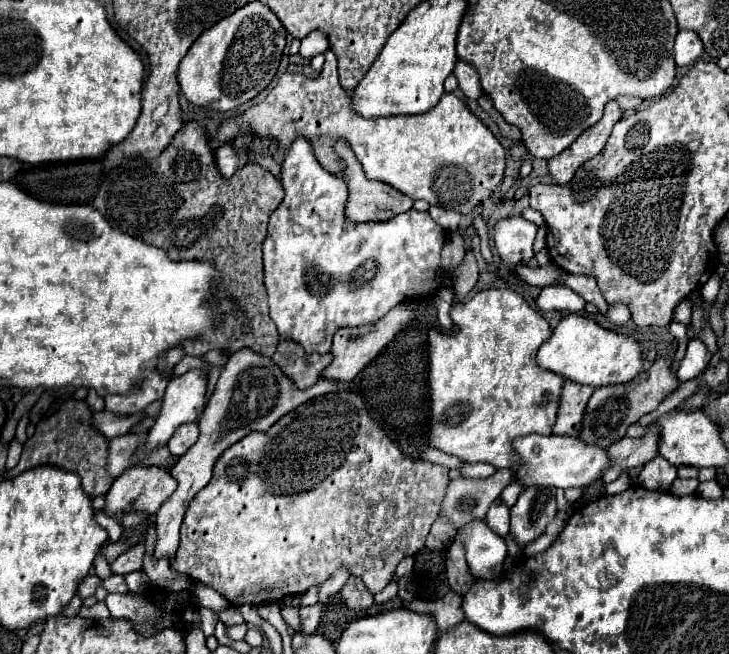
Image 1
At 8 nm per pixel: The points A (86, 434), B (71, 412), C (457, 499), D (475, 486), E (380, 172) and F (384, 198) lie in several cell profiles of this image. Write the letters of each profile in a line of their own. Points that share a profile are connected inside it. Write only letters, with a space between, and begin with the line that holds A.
A B
C D
E
F

